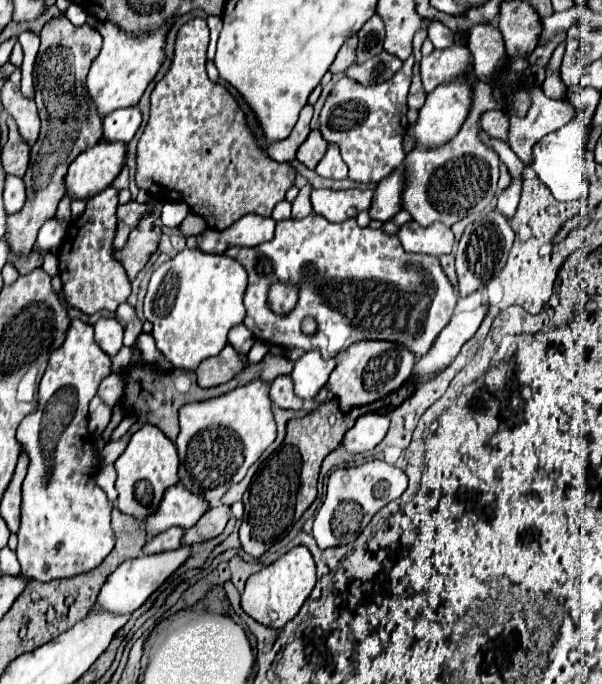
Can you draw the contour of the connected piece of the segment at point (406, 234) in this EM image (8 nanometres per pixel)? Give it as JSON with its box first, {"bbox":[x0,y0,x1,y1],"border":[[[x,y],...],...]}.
{"bbox":[398,221,454,255],"border":[[[416,221],[404,225],[398,231],[404,251],[408,253],[424,253],[424,255],[448,255],[454,245],[454,233],[450,227],[442,223],[432,223],[428,227],[420,227]]]}

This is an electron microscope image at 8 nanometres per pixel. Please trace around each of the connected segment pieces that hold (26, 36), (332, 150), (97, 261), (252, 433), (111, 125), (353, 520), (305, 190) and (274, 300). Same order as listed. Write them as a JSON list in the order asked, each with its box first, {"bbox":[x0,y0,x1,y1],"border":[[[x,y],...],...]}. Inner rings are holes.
[{"bbox":[18,31,40,97],"border":[[[24,31],[20,37],[18,37],[18,43],[22,45],[22,51],[24,51],[24,61],[22,61],[22,95],[30,97],[34,95],[34,85],[32,85],[32,67],[34,67],[34,59],[36,59],[36,53],[38,53],[38,43],[40,43],[40,37],[32,31]]]},{"bbox":[316,145,348,179],"border":[[[328,145],[328,151],[324,159],[318,163],[316,173],[330,179],[346,179],[348,167],[344,167],[344,161],[340,159],[340,149],[336,145]]]},{"bbox":[60,187,130,315],"border":[[[108,187],[94,195],[76,221],[68,225],[68,233],[60,245],[60,279],[62,279],[62,295],[66,303],[84,315],[94,315],[98,311],[116,311],[120,303],[124,303],[130,295],[130,281],[124,275],[124,267],[112,257],[114,247],[112,239],[116,233],[116,207],[118,207],[118,191]]]},{"bbox":[176,379,276,505],"border":[[[254,379],[248,385],[236,387],[222,397],[210,401],[184,405],[180,409],[180,435],[176,449],[180,455],[180,483],[196,491],[212,505],[220,505],[228,483],[240,483],[252,463],[276,439],[276,423],[272,415],[272,401],[268,397],[270,385]]]},{"bbox":[104,105,142,143],"border":[[[138,105],[112,111],[104,117],[104,139],[128,143],[142,123],[142,111]]]},{"bbox":[312,459,408,549],"border":[[[374,459],[358,467],[340,467],[336,469],[326,487],[326,499],[314,519],[312,535],[320,549],[340,547],[352,543],[362,531],[362,519],[366,515],[366,525],[370,519],[390,501],[398,499],[408,487],[408,477],[402,469],[388,465],[386,461]]]},{"bbox":[292,185,312,219],"border":[[[304,185],[302,189],[300,189],[300,193],[298,193],[298,197],[292,201],[292,217],[294,219],[304,219],[306,215],[310,215],[310,211],[312,211],[312,205],[310,205],[310,191],[312,191],[312,187],[310,185]]]},{"bbox":[268,283,298,315],"border":[[[272,283],[268,291],[268,307],[276,315],[286,315],[296,307],[298,299],[298,287],[296,285],[286,285],[286,283]]]}]

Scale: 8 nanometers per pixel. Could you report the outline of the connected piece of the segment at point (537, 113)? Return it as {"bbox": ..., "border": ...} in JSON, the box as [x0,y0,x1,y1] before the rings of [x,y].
{"bbox":[510,87,574,167],"border":[[[528,87],[532,107],[524,119],[510,117],[510,149],[528,167],[532,163],[532,147],[548,133],[560,129],[574,119],[566,99],[548,99],[540,87]]]}

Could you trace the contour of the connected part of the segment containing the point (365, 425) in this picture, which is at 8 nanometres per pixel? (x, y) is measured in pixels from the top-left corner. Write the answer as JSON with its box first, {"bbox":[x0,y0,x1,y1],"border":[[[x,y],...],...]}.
{"bbox":[342,413,390,453],"border":[[[376,413],[362,415],[358,417],[356,425],[346,433],[342,445],[350,453],[372,451],[386,437],[388,427],[390,427],[390,419],[386,415],[376,415]]]}

